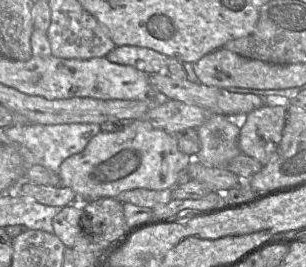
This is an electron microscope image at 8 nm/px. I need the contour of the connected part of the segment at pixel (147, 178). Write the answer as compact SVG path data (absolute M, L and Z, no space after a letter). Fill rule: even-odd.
M144 120L126 122L120 131L100 131L85 149L66 158L60 165L58 175L60 185L71 188L76 194L77 204L88 203L100 198L116 198L120 193L133 189L164 190L188 182L187 168L194 158L182 153L175 134L154 128Z

